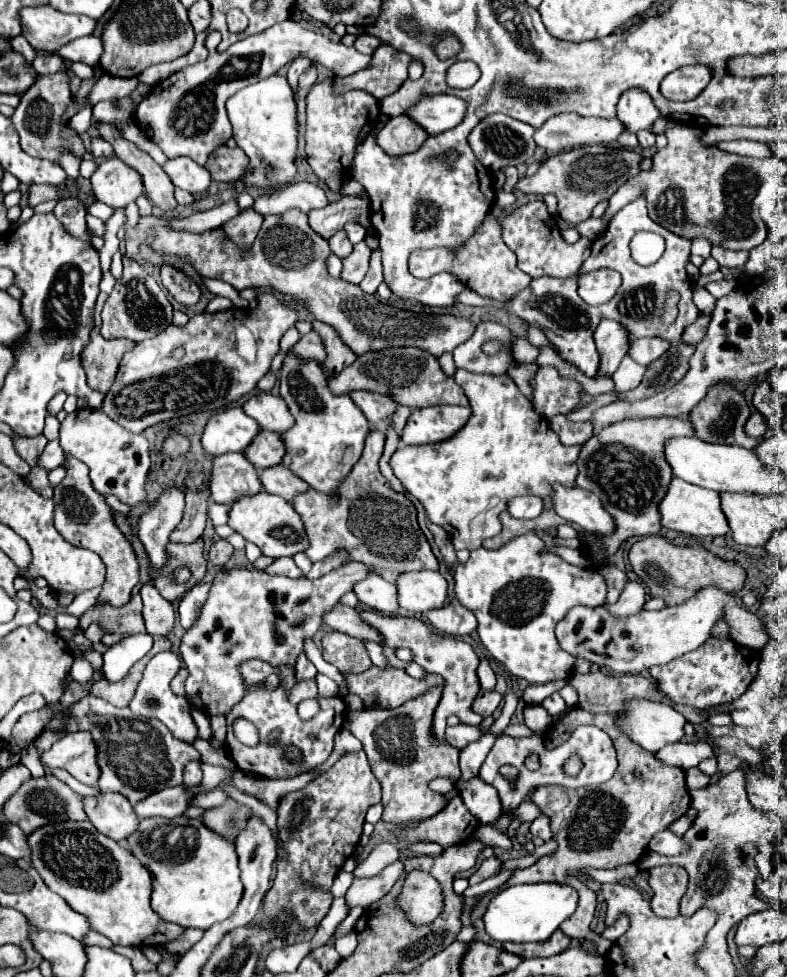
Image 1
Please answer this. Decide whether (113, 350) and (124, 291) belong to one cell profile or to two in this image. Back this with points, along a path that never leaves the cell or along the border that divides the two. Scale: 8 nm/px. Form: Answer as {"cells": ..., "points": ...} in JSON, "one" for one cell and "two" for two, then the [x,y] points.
{"cells":"two","points":[[107,297],[106,303],[104,304],[101,313],[101,335],[108,340],[125,338],[134,341],[136,344]]}

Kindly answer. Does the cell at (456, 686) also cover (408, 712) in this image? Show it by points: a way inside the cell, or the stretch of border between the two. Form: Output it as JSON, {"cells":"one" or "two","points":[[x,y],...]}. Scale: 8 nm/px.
{"cells":"two","points":[[442,688],[442,697],[439,701],[439,704],[437,705],[434,714],[433,733],[434,738],[438,742],[444,740]]}

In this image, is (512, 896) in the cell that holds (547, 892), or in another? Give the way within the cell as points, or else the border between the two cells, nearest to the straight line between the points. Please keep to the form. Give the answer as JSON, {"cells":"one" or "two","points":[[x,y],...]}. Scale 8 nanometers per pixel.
{"cells":"one","points":[[529,895]]}

